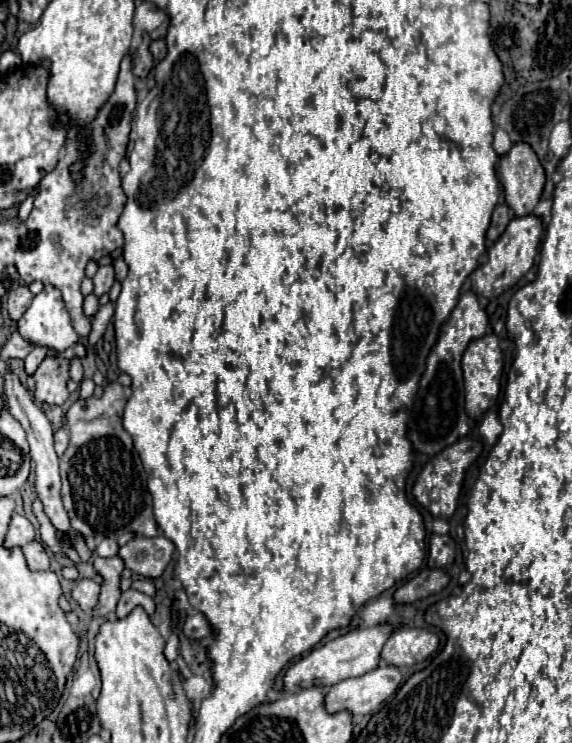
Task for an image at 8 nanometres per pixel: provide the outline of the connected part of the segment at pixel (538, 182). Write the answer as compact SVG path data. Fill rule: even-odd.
M512 144L512 148L498 160L498 178L504 186L506 204L514 214L532 214L544 188L544 168L536 152L528 144Z

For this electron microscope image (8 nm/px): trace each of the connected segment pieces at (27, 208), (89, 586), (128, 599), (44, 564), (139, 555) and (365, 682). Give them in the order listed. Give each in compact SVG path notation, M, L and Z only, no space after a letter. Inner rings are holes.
M36 187L26 198L24 202L20 204L20 208L18 210L18 218L24 222L26 220L33 208L33 202L36 195L39 192L39 187Z
M82 578L82 580L74 582L72 598L80 604L80 608L84 612L88 612L88 610L92 610L98 604L98 592L100 592L100 586L94 580Z
M130 588L130 590L122 592L122 596L120 596L120 602L118 602L118 606L116 606L116 616L118 616L118 618L128 616L136 606L142 606L148 616L154 614L154 600L152 600L150 596L146 596L146 594L142 594L142 592Z
M30 542L22 548L24 556L26 556L26 562L28 562L28 568L34 570L34 572L40 572L40 570L48 570L50 568L50 562L48 562L48 554L44 550L42 544L38 542Z
M134 536L120 548L120 558L124 560L124 566L130 568L132 574L140 574L144 578L162 576L172 554L174 544L164 536Z
M390 664L334 684L326 694L328 712L350 710L354 714L374 714L404 684L402 672Z

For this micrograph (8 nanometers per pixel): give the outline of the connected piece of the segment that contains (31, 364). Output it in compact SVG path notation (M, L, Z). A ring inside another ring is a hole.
M36 346L36 348L24 358L24 372L26 372L26 376L32 376L32 372L38 368L38 364L46 358L46 352L48 352L46 348L42 348L42 346L38 348L38 346Z

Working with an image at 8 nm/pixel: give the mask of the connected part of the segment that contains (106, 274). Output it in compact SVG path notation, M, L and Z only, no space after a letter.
M100 266L92 280L94 280L94 294L100 298L102 294L110 292L110 288L112 288L112 284L116 280L114 278L114 268L112 266Z

